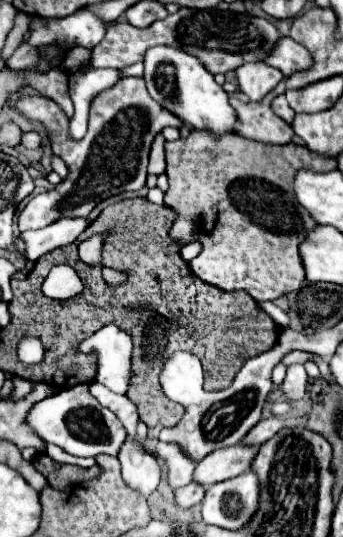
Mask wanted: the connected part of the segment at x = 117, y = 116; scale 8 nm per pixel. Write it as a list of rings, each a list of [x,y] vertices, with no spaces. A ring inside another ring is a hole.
[[[122,78],[116,86],[100,92],[90,106],[90,124],[82,140],[68,138],[68,118],[60,106],[46,96],[20,96],[16,110],[32,122],[44,124],[50,132],[52,150],[58,154],[70,174],[54,190],[34,196],[18,218],[20,230],[38,230],[64,216],[88,216],[96,204],[124,190],[140,190],[146,186],[146,166],[150,146],[166,126],[182,128],[184,122],[164,110],[146,90],[142,78]]]

